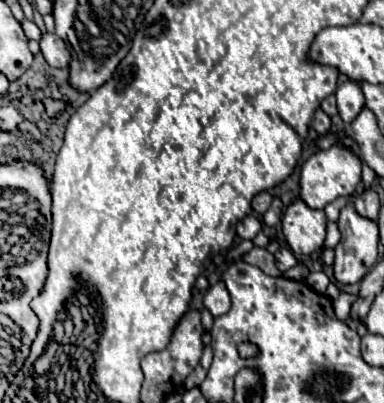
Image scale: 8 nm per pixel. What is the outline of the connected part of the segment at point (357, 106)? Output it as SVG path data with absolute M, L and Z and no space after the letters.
M344 80L338 90L336 90L336 100L338 100L338 112L346 124L350 124L360 110L364 108L364 94L358 82L354 80Z

